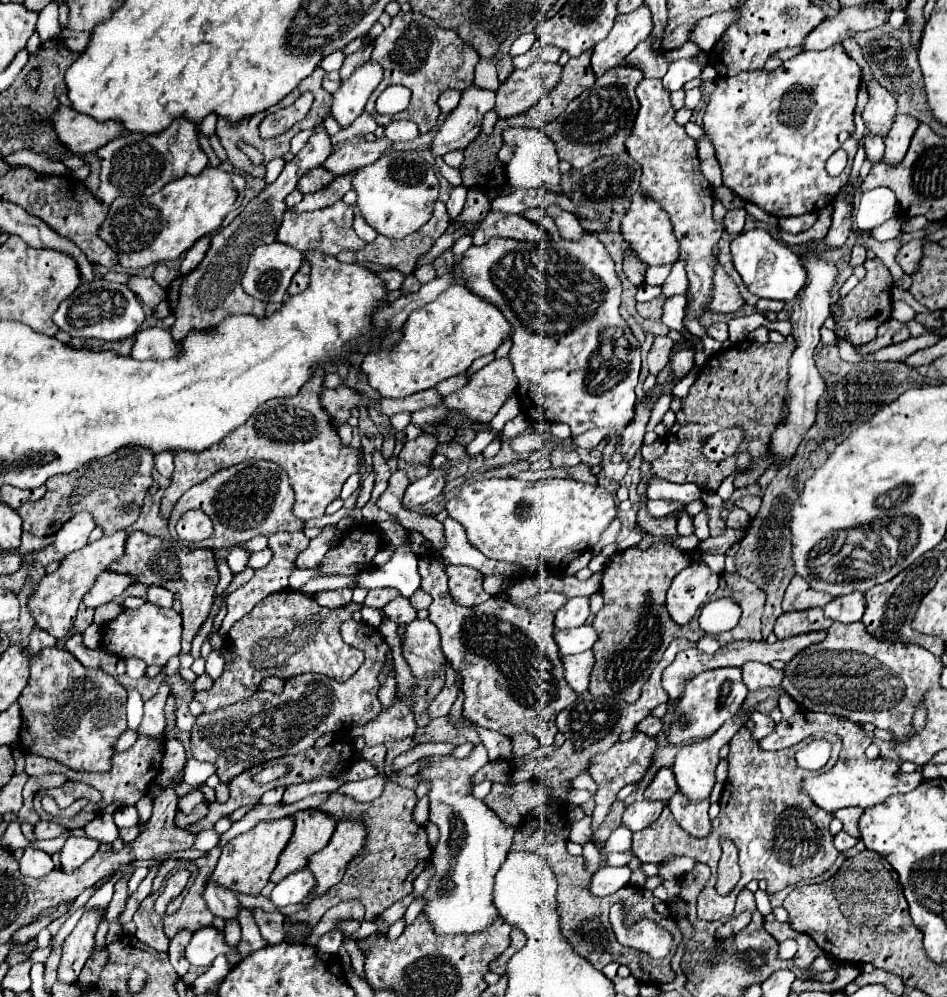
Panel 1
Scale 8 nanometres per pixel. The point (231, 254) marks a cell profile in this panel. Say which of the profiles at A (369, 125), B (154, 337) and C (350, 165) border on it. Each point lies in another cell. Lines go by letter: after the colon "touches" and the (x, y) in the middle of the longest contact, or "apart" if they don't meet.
A: touches (331, 143)
B: touches (172, 335)
C: touches (326, 158)

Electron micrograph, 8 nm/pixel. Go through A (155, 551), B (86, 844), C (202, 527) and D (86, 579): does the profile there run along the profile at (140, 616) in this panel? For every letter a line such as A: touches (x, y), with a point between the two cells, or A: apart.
A: touches (180, 640)
B: apart
C: apart
D: apart

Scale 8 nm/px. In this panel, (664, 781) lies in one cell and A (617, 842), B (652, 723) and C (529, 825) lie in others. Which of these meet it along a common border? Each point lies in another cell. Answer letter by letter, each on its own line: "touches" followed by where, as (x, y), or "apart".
A: apart
B: apart
C: apart

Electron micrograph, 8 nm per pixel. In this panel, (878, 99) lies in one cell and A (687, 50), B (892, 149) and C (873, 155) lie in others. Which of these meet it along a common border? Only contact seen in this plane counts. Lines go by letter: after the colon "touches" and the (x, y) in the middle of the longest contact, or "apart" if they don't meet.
A: apart
B: touches (891, 128)
C: touches (876, 134)

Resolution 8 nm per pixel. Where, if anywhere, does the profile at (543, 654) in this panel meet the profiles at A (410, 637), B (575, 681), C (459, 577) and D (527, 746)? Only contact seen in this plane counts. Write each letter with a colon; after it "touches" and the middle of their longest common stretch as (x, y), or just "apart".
A: touches (439, 637)
B: touches (565, 678)
C: touches (453, 596)
D: touches (530, 734)

